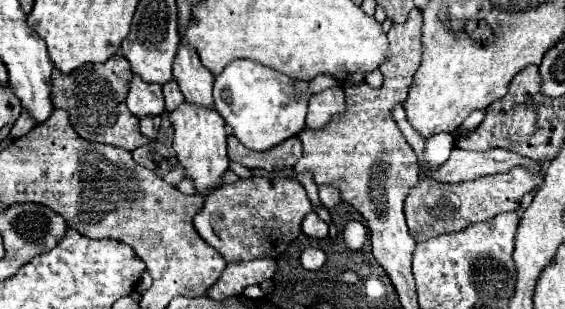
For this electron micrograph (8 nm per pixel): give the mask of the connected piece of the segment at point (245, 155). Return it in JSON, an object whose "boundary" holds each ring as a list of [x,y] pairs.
{"boundary":[[[234,135],[228,137],[228,159],[238,161],[248,169],[282,169],[282,167],[294,167],[298,157],[302,153],[302,145],[298,137],[290,137],[284,143],[268,149],[268,151],[252,151],[246,149]]]}

